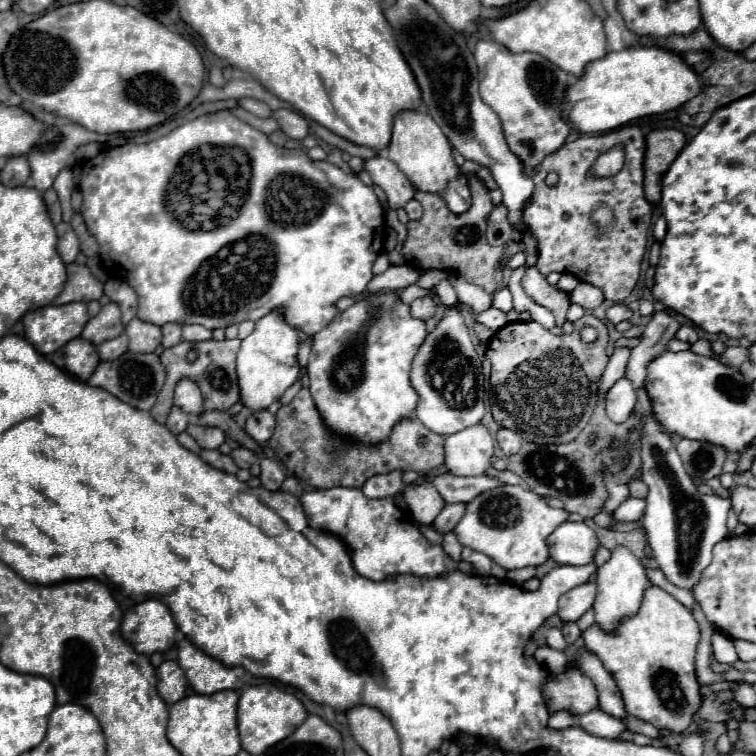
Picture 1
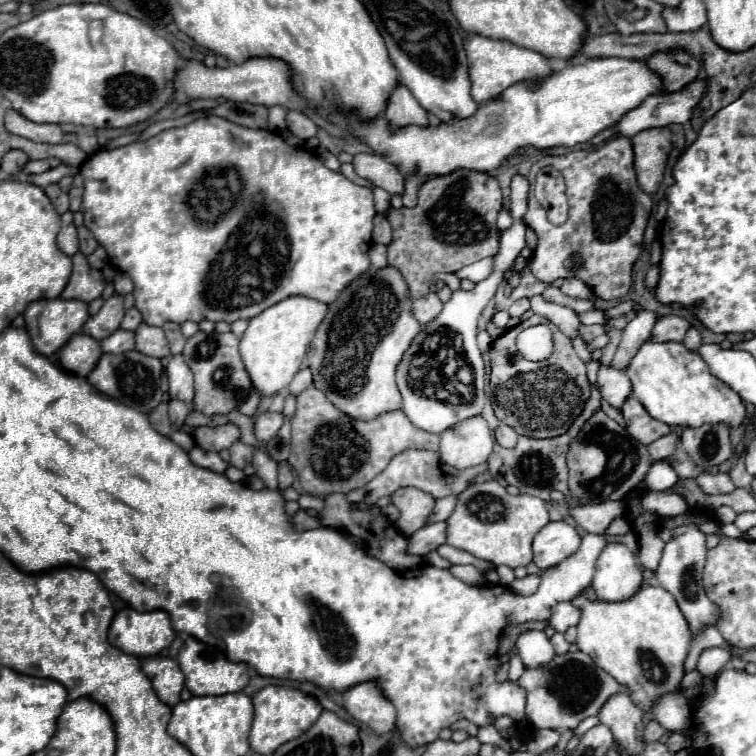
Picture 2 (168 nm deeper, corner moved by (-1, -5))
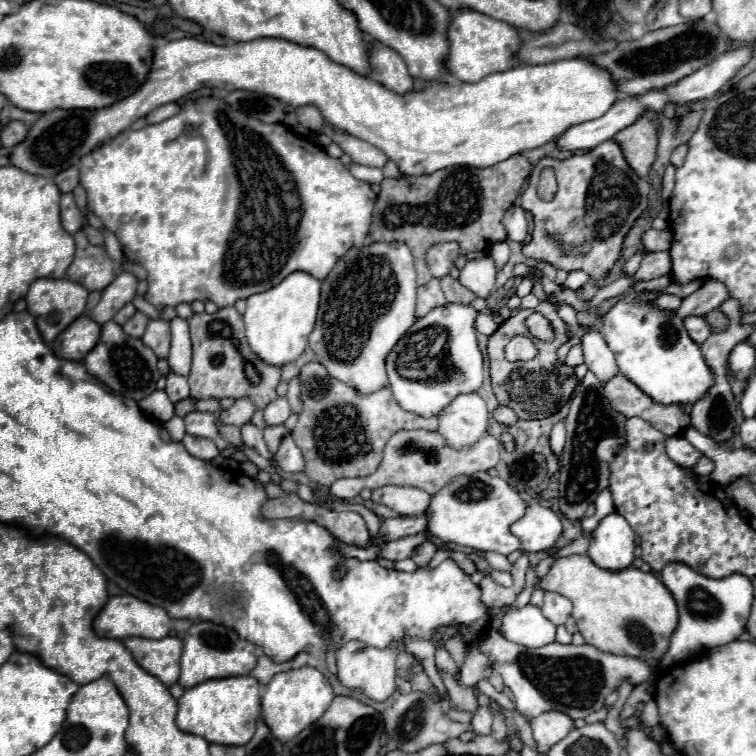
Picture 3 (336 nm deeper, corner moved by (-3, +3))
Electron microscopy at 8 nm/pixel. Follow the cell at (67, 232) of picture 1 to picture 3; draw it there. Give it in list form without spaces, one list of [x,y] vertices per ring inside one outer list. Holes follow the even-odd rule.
[[[68,192],[68,194],[62,194],[60,198],[60,214],[62,214],[62,226],[64,230],[68,230],[70,234],[74,234],[76,230],[82,228],[82,212],[78,210],[76,202],[74,202],[74,196]]]

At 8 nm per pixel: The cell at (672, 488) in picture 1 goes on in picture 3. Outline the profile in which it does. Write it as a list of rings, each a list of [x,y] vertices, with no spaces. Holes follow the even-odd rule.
[[[672,562],[662,570],[662,582],[678,604],[678,626],[670,636],[668,652],[662,656],[664,666],[696,658],[696,654],[702,654],[708,646],[728,644],[746,630],[754,600],[754,586],[746,576],[736,574],[734,584],[724,584],[724,580],[708,578],[682,562]]]

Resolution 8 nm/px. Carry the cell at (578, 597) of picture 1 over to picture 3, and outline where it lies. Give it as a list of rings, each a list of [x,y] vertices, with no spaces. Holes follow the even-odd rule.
[[[544,592],[544,604],[542,606],[544,606],[544,610],[542,610],[544,616],[556,626],[564,624],[572,612],[572,602],[568,598],[556,594],[556,592]]]

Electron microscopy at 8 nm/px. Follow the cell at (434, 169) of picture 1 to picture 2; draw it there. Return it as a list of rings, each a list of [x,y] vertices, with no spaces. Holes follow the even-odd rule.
[[[398,86],[390,100],[388,100],[388,108],[386,114],[388,118],[388,126],[390,130],[402,130],[406,126],[420,126],[420,128],[428,128],[428,116],[426,110],[422,110],[422,106],[418,106],[416,98],[410,94],[410,90],[406,90],[404,86]]]

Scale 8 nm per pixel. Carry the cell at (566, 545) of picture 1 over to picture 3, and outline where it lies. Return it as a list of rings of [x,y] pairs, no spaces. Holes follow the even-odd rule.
[[[524,494],[524,500],[530,502],[526,514],[510,526],[510,532],[518,538],[524,552],[548,552],[562,534],[562,520],[550,508],[540,506],[536,496]]]

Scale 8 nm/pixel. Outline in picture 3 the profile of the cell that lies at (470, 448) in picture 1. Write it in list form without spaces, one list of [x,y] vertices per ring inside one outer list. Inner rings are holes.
[[[458,394],[440,414],[438,430],[452,442],[452,446],[472,446],[488,428],[488,410],[484,400],[476,394]]]

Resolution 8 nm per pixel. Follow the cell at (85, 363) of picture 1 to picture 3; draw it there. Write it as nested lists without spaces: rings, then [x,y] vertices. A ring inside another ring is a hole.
[[[84,314],[76,318],[76,322],[68,326],[68,330],[60,334],[56,354],[68,360],[84,360],[84,354],[88,354],[88,350],[92,350],[92,346],[96,346],[98,340],[100,340],[100,324],[96,324],[92,318]]]

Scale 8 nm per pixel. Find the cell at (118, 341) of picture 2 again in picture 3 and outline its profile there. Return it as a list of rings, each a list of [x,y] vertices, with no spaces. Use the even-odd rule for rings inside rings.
[[[136,310],[136,314],[122,326],[124,328],[124,332],[126,334],[132,334],[134,338],[142,338],[142,334],[144,334],[144,330],[146,330],[146,326],[148,326],[148,316],[146,314],[142,314],[142,312],[138,312]]]

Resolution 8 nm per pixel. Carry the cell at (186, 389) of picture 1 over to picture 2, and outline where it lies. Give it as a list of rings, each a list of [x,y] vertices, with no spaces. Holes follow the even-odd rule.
[[[170,356],[170,364],[168,364],[168,392],[170,398],[182,400],[186,404],[194,402],[194,380],[192,380],[192,372],[186,366],[182,356]]]

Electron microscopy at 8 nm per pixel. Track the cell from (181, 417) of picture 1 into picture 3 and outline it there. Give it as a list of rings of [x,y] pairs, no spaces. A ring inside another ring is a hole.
[[[168,372],[166,376],[166,394],[170,398],[170,402],[180,402],[184,398],[188,398],[188,378]]]

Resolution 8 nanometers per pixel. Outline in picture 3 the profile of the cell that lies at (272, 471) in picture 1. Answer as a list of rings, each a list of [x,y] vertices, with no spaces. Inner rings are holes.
[[[246,422],[242,428],[240,428],[240,432],[242,432],[242,442],[246,444],[246,446],[250,446],[250,448],[254,448],[260,456],[264,456],[264,458],[270,458],[272,454],[268,452],[268,448],[266,448],[266,442],[264,442],[264,436],[262,436],[262,428],[258,428],[258,426],[254,426],[252,422]]]

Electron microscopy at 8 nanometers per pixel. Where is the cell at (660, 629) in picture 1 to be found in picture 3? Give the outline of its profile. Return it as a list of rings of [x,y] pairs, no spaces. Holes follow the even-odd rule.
[[[570,554],[570,556],[554,558],[550,572],[538,584],[542,590],[560,592],[562,596],[572,600],[572,606],[574,606],[572,616],[586,644],[592,644],[598,650],[604,650],[610,654],[638,656],[644,660],[656,660],[658,656],[664,656],[664,650],[668,648],[668,638],[678,622],[678,610],[668,588],[652,572],[642,572],[634,566],[612,572],[612,570],[598,568],[588,554]]]

